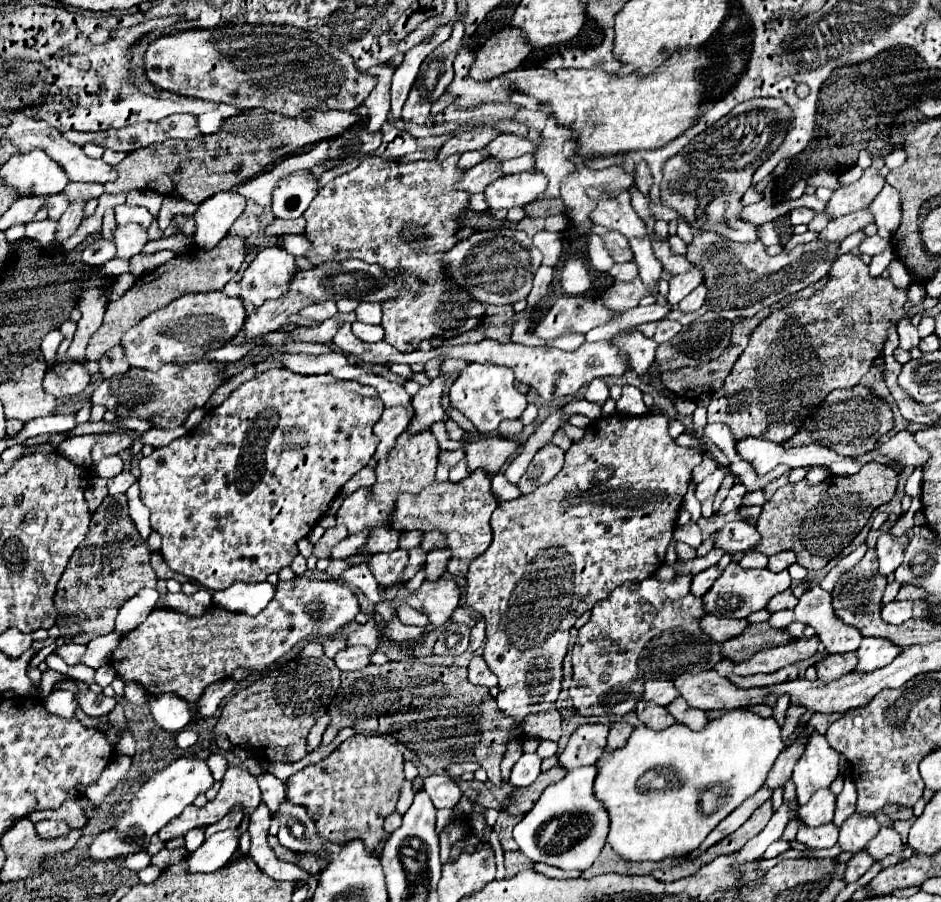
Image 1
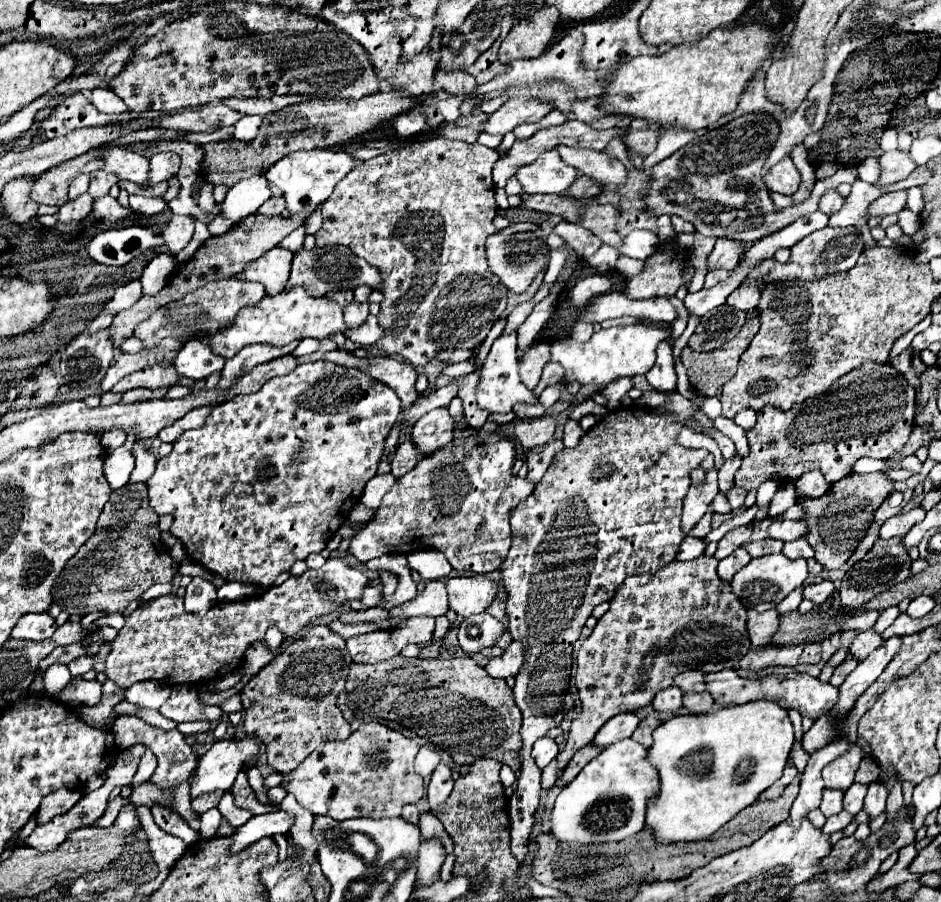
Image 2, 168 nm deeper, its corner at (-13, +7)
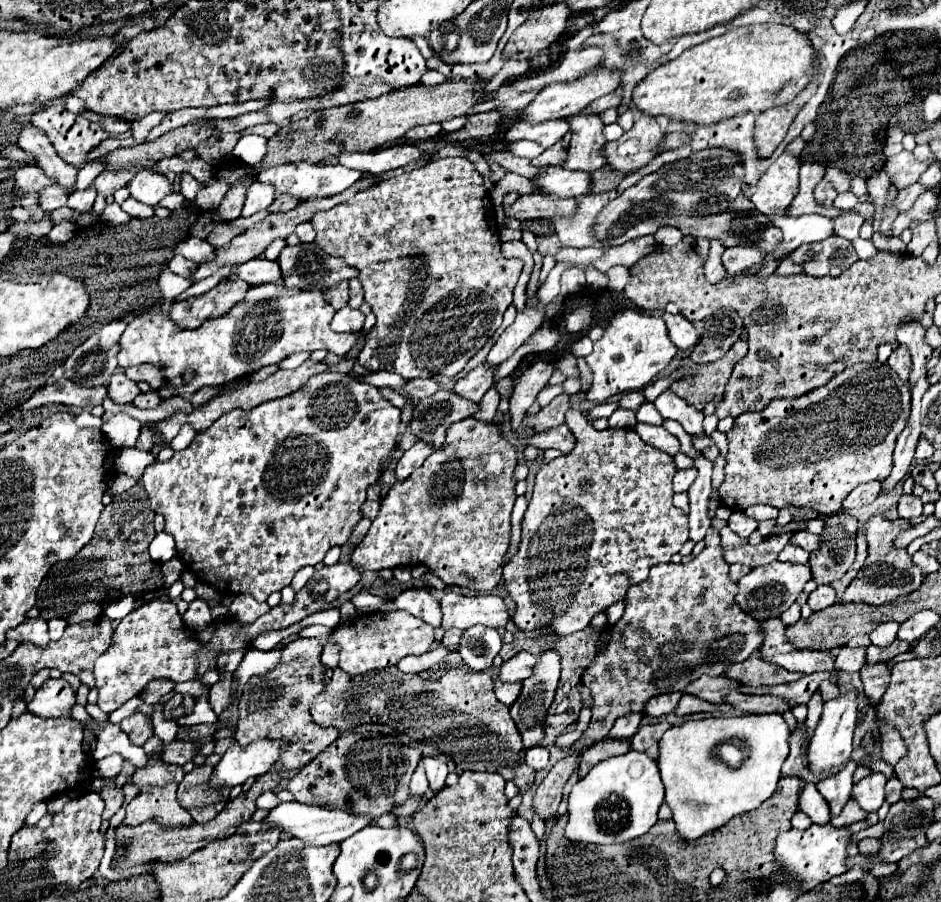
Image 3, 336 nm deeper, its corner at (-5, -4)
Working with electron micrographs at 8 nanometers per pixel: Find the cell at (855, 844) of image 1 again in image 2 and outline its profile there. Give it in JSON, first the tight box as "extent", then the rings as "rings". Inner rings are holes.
{"extent":[864,783,888,823],"rings":[[[870,783],[868,787],[868,795],[864,799],[864,811],[868,813],[868,823],[874,821],[878,815],[884,813],[886,809],[886,797],[888,797],[888,789],[884,785],[876,785],[876,783]]]}

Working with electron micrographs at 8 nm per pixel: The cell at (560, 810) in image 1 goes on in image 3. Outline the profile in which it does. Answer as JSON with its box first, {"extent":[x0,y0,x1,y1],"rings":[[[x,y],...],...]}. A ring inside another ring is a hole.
{"extent":[566,750,664,844],"rings":[[[630,750],[622,756],[608,758],[594,766],[570,792],[568,808],[570,820],[566,826],[566,838],[572,842],[590,844],[618,844],[646,834],[642,824],[646,820],[644,792],[648,786],[648,828],[658,820],[658,808],[664,800],[664,784],[660,780],[658,764],[644,752]]]}

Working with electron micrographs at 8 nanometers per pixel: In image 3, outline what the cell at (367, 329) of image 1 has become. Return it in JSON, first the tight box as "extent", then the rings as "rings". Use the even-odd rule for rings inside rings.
{"extent":[118,284,358,402],"rings":[[[276,284],[252,286],[244,300],[234,304],[228,314],[210,318],[196,330],[180,328],[164,314],[144,314],[134,318],[122,334],[118,364],[124,370],[142,364],[162,366],[164,380],[178,390],[178,396],[190,402],[202,386],[234,382],[264,366],[278,364],[300,350],[326,348],[344,356],[356,344],[358,334],[332,332],[330,320],[335,313],[320,290],[300,290]],[[186,370],[194,372],[188,384],[182,378]]]}

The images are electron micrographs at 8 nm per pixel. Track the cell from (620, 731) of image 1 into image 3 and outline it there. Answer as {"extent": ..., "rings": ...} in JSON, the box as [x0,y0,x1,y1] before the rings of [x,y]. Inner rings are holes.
{"extent":[632,722,672,760],"rings":[[[660,722],[660,724],[652,724],[652,726],[640,726],[640,730],[632,736],[632,748],[646,752],[648,756],[652,756],[654,760],[658,758],[658,742],[662,738],[662,734],[672,728],[672,724],[668,722]]]}

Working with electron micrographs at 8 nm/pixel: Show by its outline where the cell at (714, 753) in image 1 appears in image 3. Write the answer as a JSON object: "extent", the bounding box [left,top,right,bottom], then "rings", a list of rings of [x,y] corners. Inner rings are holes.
{"extent":[658,714,790,842],"rings":[[[748,714],[740,718],[706,718],[706,720],[696,720],[696,722],[684,722],[682,726],[670,728],[660,740],[658,768],[662,774],[662,782],[666,786],[666,802],[674,812],[678,834],[688,842],[694,842],[700,836],[722,828],[730,818],[756,810],[764,800],[768,800],[776,790],[776,784],[780,780],[782,762],[788,756],[788,736],[790,736],[790,728],[780,714]],[[730,740],[738,740],[748,748],[748,756],[738,768],[726,766],[722,760],[718,760],[714,752],[718,744],[730,742]]]}

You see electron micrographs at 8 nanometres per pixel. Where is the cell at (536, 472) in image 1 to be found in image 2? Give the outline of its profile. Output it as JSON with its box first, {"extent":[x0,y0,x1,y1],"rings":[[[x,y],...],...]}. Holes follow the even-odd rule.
{"extent":[350,433,536,573],"rings":[[[492,433],[482,445],[474,437],[452,441],[430,453],[384,495],[382,505],[362,531],[350,539],[350,553],[366,563],[386,553],[438,549],[456,571],[490,573],[500,567],[510,549],[508,513],[528,497],[536,483],[512,473],[514,443]]]}

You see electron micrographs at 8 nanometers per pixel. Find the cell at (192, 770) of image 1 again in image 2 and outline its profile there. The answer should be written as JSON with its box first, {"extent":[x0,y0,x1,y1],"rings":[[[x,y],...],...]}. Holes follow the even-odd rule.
{"extent":[190,741,258,799],"rings":[[[216,741],[202,757],[190,777],[190,799],[202,797],[212,791],[228,791],[248,761],[258,753],[258,741]]]}

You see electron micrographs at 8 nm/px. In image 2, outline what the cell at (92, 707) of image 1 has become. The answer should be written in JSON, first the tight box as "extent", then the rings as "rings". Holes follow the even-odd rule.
{"extent":[58,677,102,705],"rings":[[[80,677],[72,679],[70,685],[66,685],[58,699],[62,703],[74,703],[74,705],[98,705],[102,699],[102,685],[98,681],[84,681]]]}

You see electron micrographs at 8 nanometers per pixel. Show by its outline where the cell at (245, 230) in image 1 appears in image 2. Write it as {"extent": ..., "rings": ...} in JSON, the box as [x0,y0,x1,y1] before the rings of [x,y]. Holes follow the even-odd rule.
{"extent":[258,197,284,217],"rings":[[[270,197],[270,199],[258,209],[258,213],[260,213],[260,215],[266,215],[266,217],[278,217],[278,215],[282,215],[282,211],[284,211],[284,197]]]}

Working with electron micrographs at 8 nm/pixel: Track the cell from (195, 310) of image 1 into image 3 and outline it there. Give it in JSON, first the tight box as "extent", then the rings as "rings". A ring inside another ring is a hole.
{"extent":[170,280,250,328],"rings":[[[224,280],[202,296],[178,300],[170,308],[170,318],[182,328],[198,328],[204,320],[228,314],[232,304],[238,304],[250,286],[244,280]]]}

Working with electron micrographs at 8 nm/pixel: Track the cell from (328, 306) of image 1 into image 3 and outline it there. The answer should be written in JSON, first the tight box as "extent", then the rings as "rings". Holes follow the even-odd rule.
{"extent":[324,282,348,310],"rings":[[[340,282],[340,286],[336,284],[334,288],[326,290],[324,294],[328,296],[330,304],[338,310],[338,308],[342,308],[344,304],[348,304],[348,282]]]}

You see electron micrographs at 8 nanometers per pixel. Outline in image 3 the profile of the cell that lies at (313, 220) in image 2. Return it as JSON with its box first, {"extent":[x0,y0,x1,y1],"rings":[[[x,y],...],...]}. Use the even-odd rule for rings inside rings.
{"extent":[295,222,316,243],"rings":[[[304,222],[304,224],[300,224],[300,226],[296,228],[295,234],[302,243],[313,242],[316,236],[314,228],[310,226],[310,222]]]}

